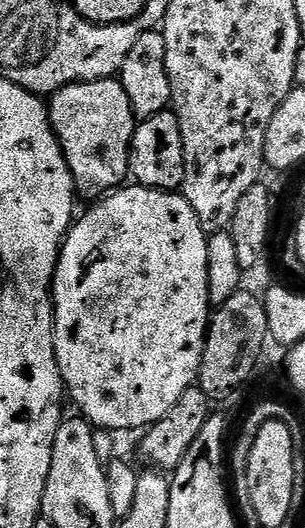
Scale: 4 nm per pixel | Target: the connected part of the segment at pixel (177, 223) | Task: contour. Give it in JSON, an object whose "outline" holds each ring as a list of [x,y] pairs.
{"outline":[[[121,186],[107,196],[97,199],[96,204],[84,217],[77,219],[68,229],[60,250],[60,259],[56,262],[56,272],[52,276],[52,311],[54,313],[54,331],[56,334],[56,361],[60,367],[60,376],[70,400],[80,407],[79,415],[97,429],[108,429],[121,434],[131,428],[147,430],[161,420],[186,394],[186,390],[197,383],[202,362],[204,339],[208,336],[210,303],[207,282],[207,244],[208,236],[198,222],[198,214],[186,202],[179,192],[160,192],[156,188],[139,186]]]}

